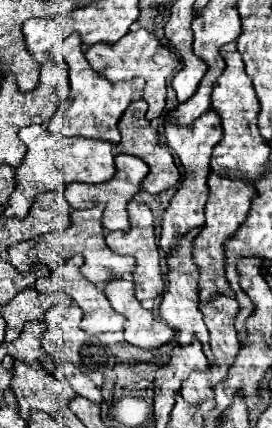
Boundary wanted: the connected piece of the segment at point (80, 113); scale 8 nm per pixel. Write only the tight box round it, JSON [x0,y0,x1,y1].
[48,34,144,144]

